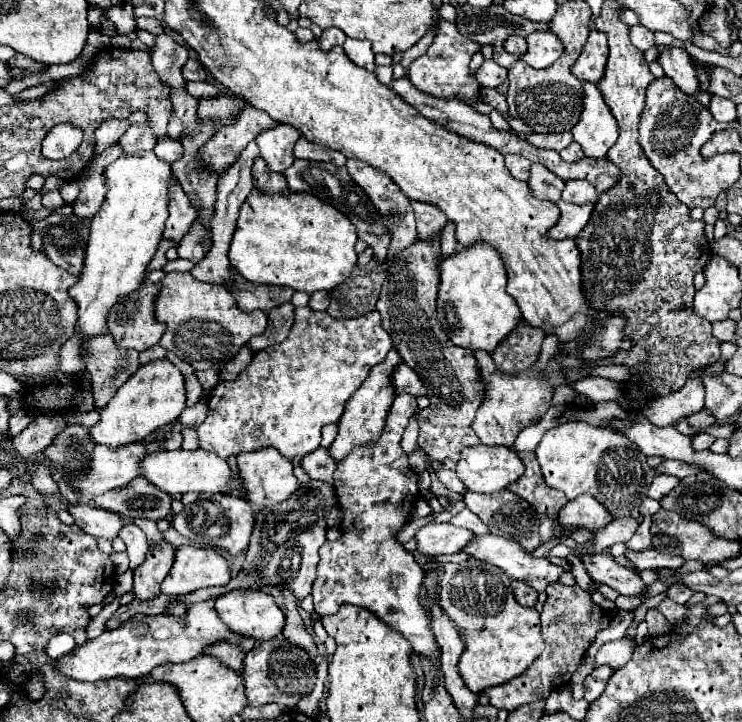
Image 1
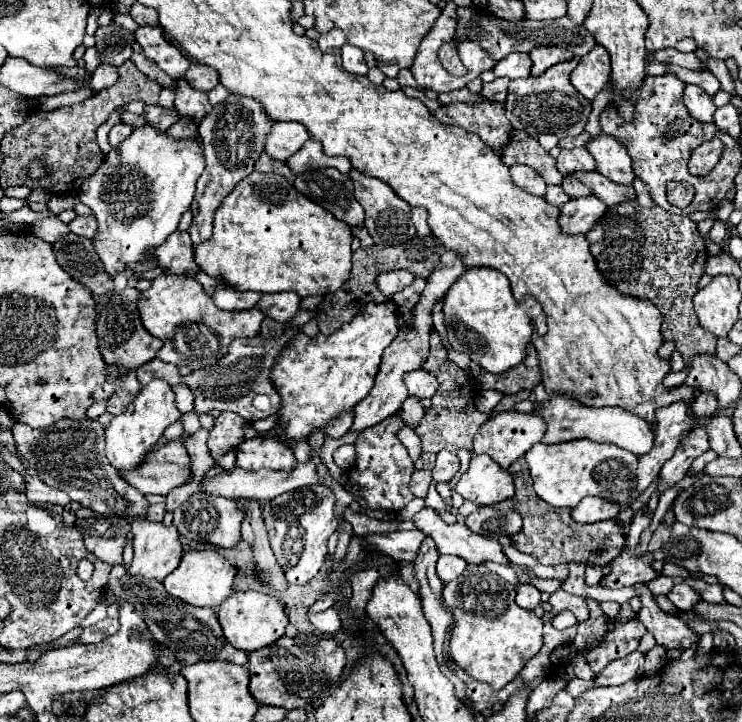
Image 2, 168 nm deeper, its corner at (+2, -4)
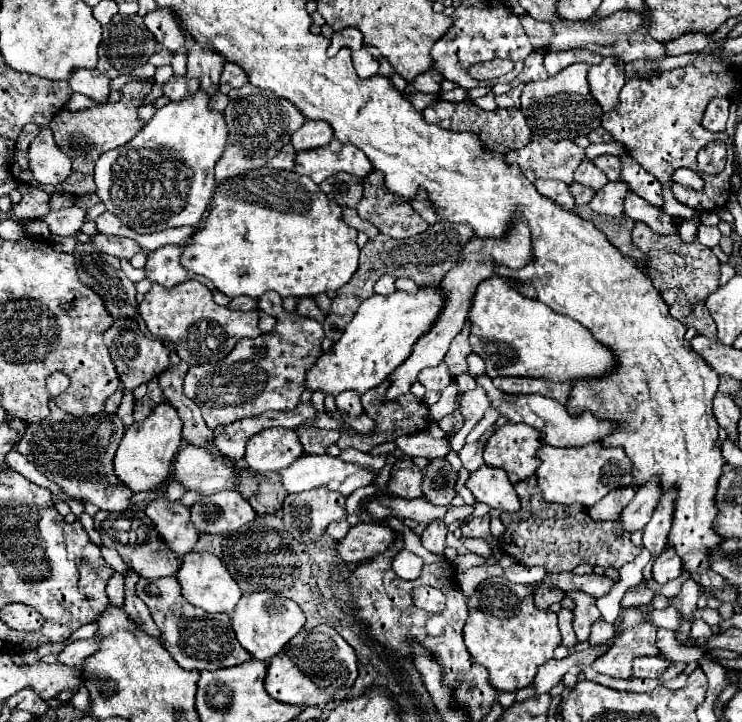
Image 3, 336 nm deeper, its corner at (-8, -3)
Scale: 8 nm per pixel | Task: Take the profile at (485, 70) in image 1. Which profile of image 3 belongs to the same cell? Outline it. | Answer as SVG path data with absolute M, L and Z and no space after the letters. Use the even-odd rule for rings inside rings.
M521 83L518 86L513 87L508 93L504 93L504 95L496 95L496 103L498 103L498 107L519 109L521 105L520 97L523 88L524 84Z

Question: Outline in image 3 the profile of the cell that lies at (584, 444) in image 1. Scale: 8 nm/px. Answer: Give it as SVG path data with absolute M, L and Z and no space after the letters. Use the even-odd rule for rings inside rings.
M590 443L586 447L560 449L552 445L542 445L538 451L542 465L536 469L538 485L544 493L544 499L560 505L584 505L592 507L606 493L618 487L628 487L634 483L634 465L624 453L622 447L606 447L602 443Z

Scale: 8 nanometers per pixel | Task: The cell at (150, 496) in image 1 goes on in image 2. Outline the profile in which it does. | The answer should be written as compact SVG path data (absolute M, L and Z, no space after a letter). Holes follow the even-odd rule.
M66 418L40 430L16 422L12 434L16 452L28 462L30 468L38 472L42 482L64 490L70 500L76 500L84 508L90 508L98 514L118 516L124 520L134 520L146 514L148 502L142 492L124 482L120 472L112 468L104 456L104 426L100 422L90 418Z

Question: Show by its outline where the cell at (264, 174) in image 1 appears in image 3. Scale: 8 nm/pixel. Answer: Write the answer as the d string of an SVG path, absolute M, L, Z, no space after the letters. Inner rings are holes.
M284 145L284 147L278 151L278 155L276 155L274 159L268 161L266 167L270 167L270 169L288 169L288 171L292 171L292 169L294 169L294 157L296 157L294 147L292 147L292 145Z

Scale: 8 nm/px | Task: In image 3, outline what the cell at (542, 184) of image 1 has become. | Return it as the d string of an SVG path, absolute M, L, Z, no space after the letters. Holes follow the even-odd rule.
M572 183L570 185L570 193L572 193L576 205L586 205L590 201L590 197L594 195L592 189L586 189L584 185L578 185L578 183Z

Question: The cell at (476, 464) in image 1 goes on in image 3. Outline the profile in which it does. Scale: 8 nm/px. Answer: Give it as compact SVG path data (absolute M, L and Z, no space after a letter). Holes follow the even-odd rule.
M482 465L474 473L470 473L466 487L472 491L476 501L482 501L490 507L510 513L520 509L520 497L502 469Z

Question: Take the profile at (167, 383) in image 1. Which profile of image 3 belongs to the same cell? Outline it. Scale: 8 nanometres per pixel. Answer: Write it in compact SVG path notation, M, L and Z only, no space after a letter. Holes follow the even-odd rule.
M168 403L156 405L142 423L132 423L130 427L126 427L114 457L114 471L118 479L124 481L134 493L158 487L160 481L164 481L170 475L172 459L178 453L180 441L182 441L182 419L178 411Z

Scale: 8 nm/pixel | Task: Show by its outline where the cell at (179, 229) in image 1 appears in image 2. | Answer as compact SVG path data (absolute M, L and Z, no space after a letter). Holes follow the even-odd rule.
M174 232L166 238L164 244L152 250L152 260L168 274L176 276L196 276L198 266L192 262L192 240L188 232Z

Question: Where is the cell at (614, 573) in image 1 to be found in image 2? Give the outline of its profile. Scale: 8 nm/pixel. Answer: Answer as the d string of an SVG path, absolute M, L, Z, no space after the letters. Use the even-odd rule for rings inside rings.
M646 586L636 588L642 592L642 612L638 612L638 620L646 624L648 632L652 632L652 636L662 648L688 650L690 646L700 642L700 634L696 634L686 622L680 622L680 618L674 618L656 606L654 596L646 590Z

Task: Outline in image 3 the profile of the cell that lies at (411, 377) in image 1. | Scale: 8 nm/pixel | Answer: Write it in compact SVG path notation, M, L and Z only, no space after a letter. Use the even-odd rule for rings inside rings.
M440 363L438 367L432 367L432 369L424 369L424 371L420 371L418 381L420 381L428 391L444 391L444 389L452 383L452 377L450 377L446 365Z

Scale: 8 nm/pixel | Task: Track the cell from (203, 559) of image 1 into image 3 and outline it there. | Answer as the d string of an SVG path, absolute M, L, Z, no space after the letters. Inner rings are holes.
M188 553L186 557L182 557L182 565L180 565L176 579L182 585L184 599L208 613L228 613L230 615L238 599L242 597L242 591L236 579L228 573L226 565L212 553Z

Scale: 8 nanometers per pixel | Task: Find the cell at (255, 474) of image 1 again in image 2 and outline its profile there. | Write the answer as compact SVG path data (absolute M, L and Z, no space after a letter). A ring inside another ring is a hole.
M256 436L250 440L244 440L236 450L236 466L244 470L292 470L296 466L294 452L270 438L270 436Z

